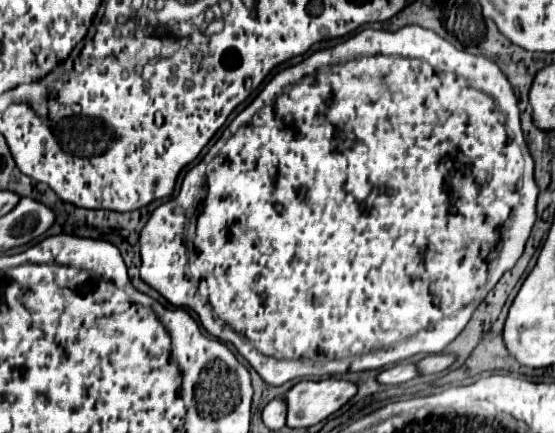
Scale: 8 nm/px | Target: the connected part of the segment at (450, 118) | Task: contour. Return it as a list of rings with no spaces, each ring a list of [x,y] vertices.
[[[416,24],[396,32],[364,28],[344,42],[316,50],[302,62],[280,70],[234,120],[200,164],[186,172],[180,192],[150,214],[140,232],[140,276],[172,306],[194,310],[212,336],[232,342],[270,386],[280,386],[302,376],[342,376],[348,372],[384,368],[416,354],[442,352],[464,330],[486,294],[524,252],[524,244],[536,220],[538,186],[532,176],[532,156],[520,128],[516,96],[508,78],[490,60],[463,48],[454,48],[434,30]]]

